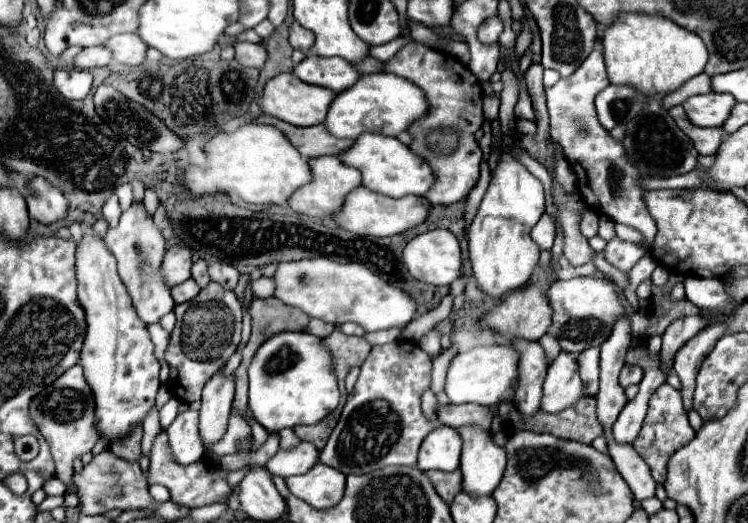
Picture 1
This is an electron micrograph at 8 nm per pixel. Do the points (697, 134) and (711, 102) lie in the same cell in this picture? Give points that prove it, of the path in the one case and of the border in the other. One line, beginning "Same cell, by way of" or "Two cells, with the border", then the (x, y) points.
Two cells, with the border (683, 105), (684, 109), (686, 110), (686, 113), (688, 114), (688, 117), (690, 118), (690, 121), (693, 124), (696, 124), (700, 127), (722, 126)

